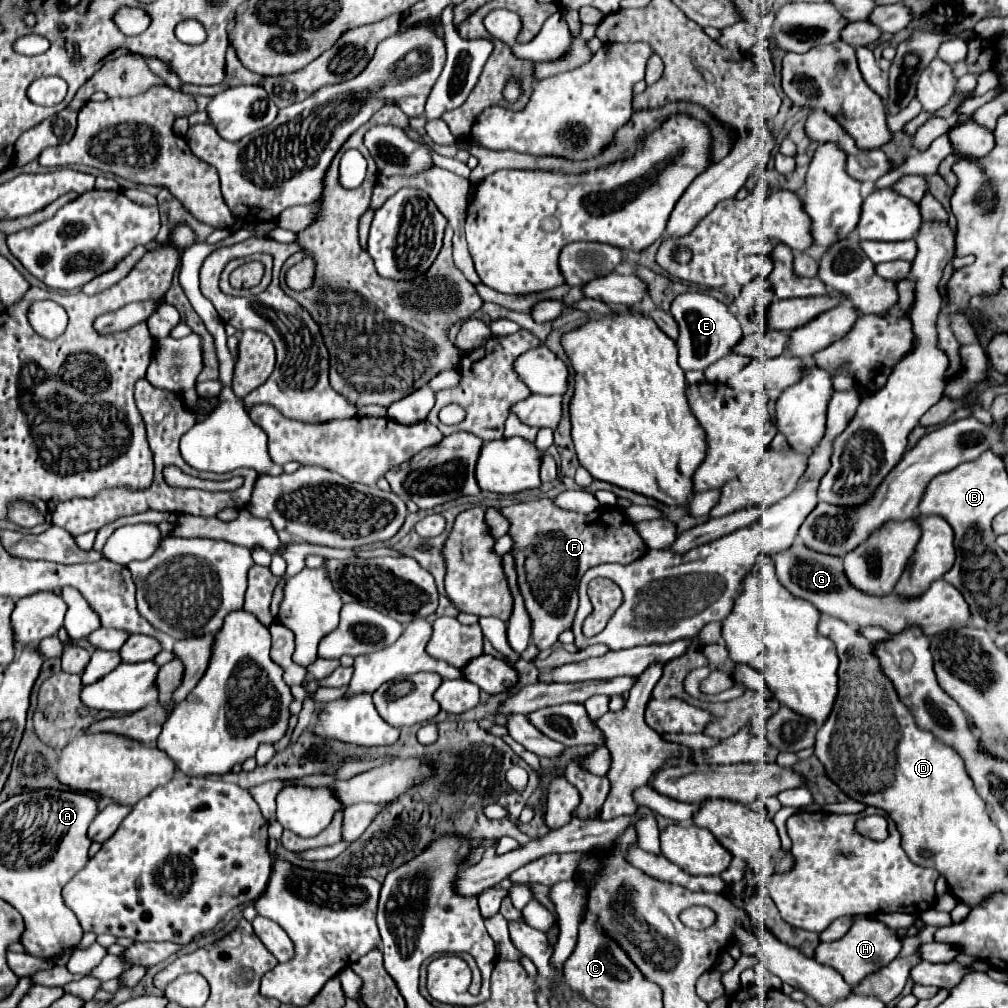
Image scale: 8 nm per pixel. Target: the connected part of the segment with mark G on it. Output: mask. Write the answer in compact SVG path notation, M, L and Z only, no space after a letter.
M797 542L789 550L777 554L773 558L773 562L775 562L775 570L777 570L777 580L795 598L807 600L819 612L837 616L837 618L841 618L853 626L857 624L859 628L871 624L871 626L881 626L887 632L901 632L903 626L917 624L923 628L925 634L933 636L933 634L947 630L947 628L967 626L967 620L969 620L969 608L967 608L967 602L963 600L961 592L957 588L953 588L949 582L945 582L943 578L935 580L923 596L909 600L909 602L903 602L899 606L899 596L895 596L895 594L887 594L883 598L861 594L859 590L855 590L847 582L847 578L843 574L841 558L817 554L809 548L805 548L801 542Z

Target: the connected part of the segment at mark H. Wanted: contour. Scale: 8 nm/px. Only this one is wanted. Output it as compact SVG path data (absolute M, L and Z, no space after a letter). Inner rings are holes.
M859 918L843 938L819 944L815 948L813 958L819 960L819 964L827 964L837 972L841 972L849 986L857 986L867 974L889 964L899 954L899 950L901 950L901 940L893 934L893 930L889 930L885 924L873 918Z

